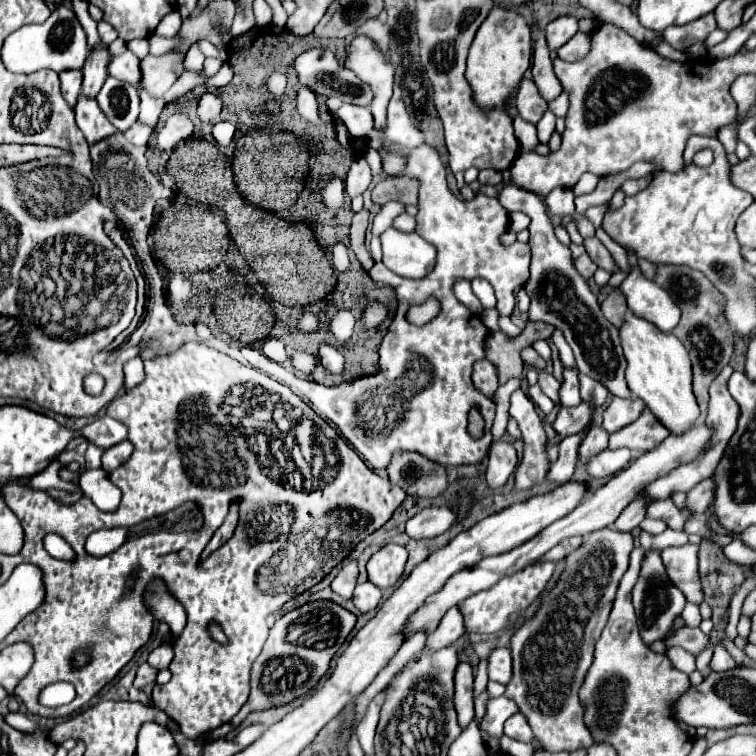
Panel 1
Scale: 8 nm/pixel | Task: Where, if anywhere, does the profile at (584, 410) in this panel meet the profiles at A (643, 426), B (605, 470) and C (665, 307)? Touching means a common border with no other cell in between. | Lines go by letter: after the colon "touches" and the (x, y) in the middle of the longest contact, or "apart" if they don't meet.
A: apart
B: apart
C: apart

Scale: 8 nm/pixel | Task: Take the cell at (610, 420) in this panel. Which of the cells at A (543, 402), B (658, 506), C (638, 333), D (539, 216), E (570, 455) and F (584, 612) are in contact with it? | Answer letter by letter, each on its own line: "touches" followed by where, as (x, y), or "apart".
A: apart
B: apart
C: touches (640, 399)
D: touches (623, 397)
E: apart
F: apart

